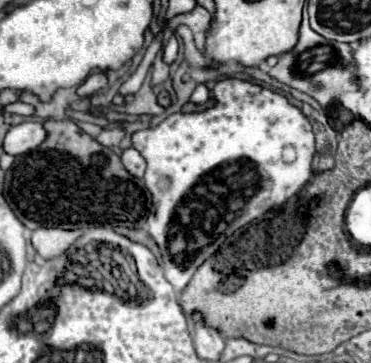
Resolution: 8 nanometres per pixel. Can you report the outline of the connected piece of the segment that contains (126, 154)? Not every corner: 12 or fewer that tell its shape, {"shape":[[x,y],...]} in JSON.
{"shape":[[134,148],[122,152],[122,164],[132,176],[142,178],[146,162]]}

